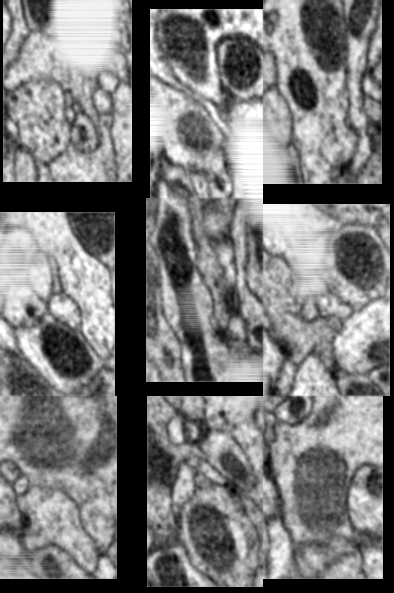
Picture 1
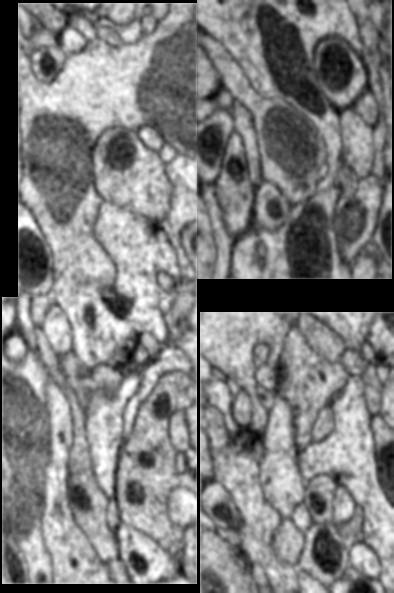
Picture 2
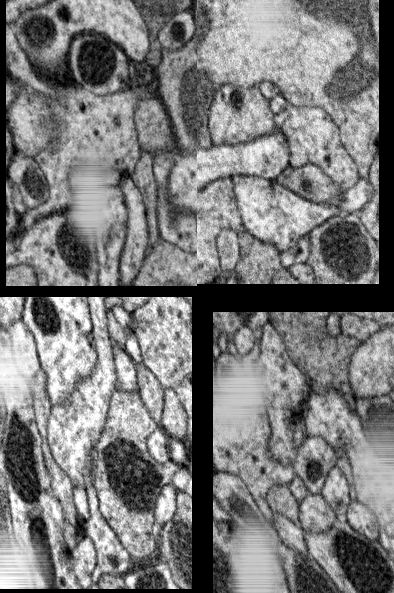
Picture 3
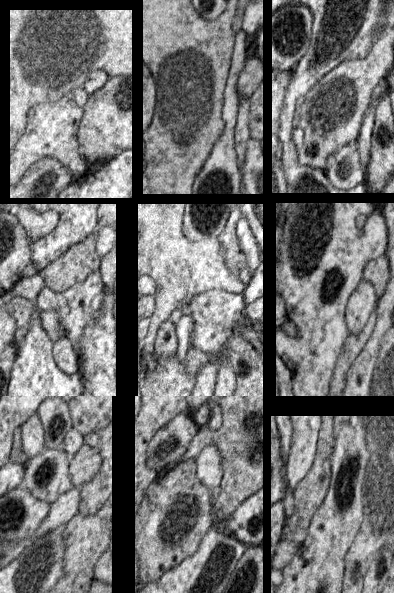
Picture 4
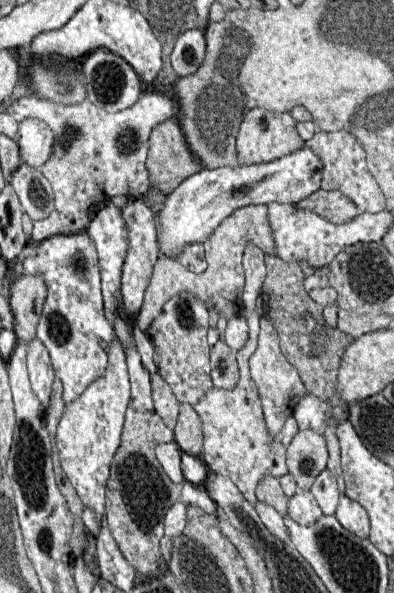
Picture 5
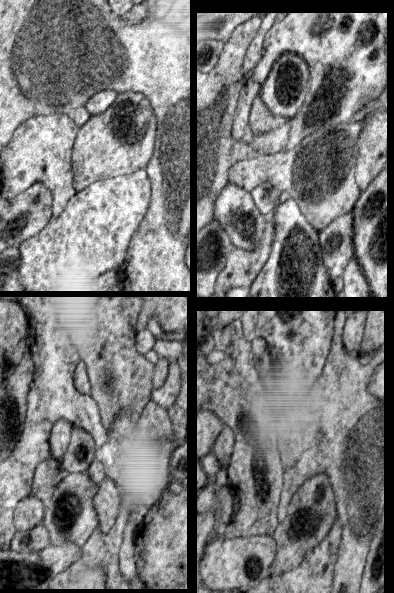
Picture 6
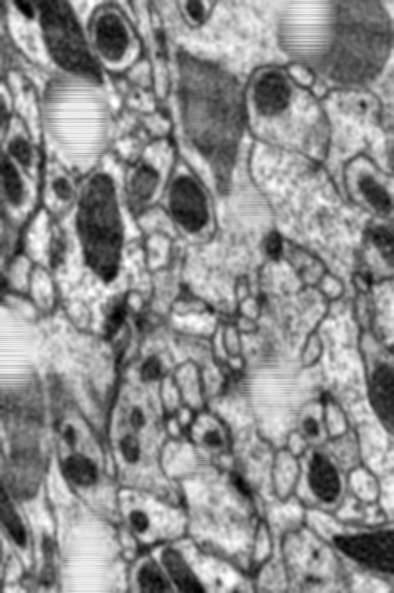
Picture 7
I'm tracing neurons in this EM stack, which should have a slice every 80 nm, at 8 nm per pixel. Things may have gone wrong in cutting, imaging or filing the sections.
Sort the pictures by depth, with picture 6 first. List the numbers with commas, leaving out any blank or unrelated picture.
6, 7, 2, 4, 1, 3, 5

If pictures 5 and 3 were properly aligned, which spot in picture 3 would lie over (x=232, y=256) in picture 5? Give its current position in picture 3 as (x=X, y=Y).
(x=204, y=232)

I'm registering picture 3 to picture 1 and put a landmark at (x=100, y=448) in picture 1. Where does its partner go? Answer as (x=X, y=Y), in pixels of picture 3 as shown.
(x=361, y=67)

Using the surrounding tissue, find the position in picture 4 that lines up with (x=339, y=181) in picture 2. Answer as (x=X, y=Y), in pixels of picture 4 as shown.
(x=276, y=146)

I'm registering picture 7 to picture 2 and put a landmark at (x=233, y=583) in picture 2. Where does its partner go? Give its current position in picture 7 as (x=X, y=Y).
(x=231, y=513)

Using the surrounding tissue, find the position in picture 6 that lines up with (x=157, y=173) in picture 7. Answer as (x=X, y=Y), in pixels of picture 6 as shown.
(x=242, y=220)

